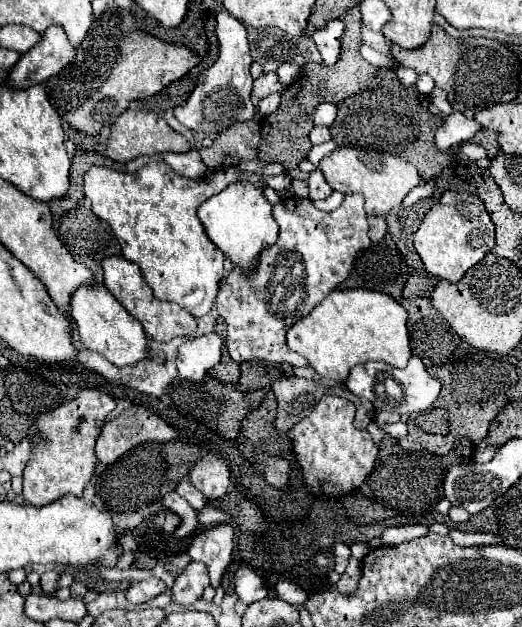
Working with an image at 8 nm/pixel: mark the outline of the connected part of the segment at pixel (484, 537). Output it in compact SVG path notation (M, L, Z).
M451 530L451 540L459 546L499 546L503 544L503 538L489 532L461 532Z

